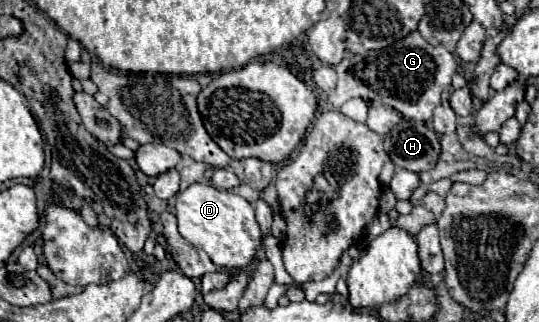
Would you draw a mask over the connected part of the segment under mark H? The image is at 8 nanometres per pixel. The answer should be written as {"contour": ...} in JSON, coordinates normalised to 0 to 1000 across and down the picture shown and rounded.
{"contour":[[[746,373],[716,416],[712,460],[735,522],[779,540],[809,516],[816,484],[816,429],[787,379]]]}

